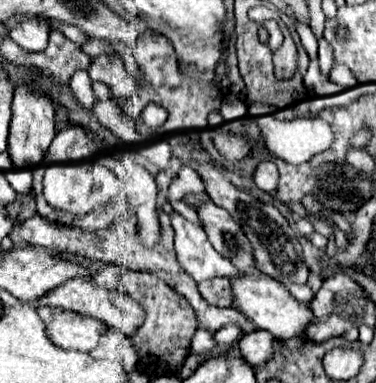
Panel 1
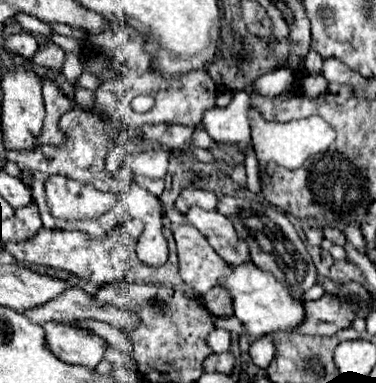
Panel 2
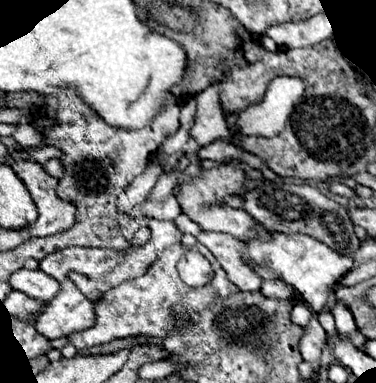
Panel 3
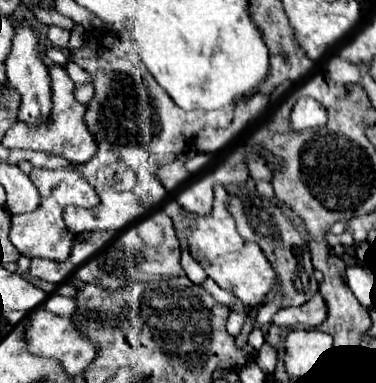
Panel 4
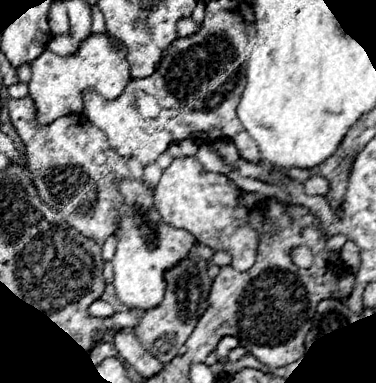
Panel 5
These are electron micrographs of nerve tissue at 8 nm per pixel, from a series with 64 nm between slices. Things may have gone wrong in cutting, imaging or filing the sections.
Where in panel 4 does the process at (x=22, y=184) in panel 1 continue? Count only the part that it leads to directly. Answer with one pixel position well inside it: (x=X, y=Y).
(x=22, y=195)

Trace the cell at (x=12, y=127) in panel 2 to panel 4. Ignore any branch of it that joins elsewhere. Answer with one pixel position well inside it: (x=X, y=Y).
(x=25, y=72)

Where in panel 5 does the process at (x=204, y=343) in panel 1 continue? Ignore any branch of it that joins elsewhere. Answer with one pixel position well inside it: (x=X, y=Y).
(x=101, y=310)

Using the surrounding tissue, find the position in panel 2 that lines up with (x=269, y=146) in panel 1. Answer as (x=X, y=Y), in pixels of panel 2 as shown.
(x=267, y=149)

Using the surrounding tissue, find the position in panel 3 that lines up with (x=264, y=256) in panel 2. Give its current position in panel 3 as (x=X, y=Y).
(x=298, y=225)

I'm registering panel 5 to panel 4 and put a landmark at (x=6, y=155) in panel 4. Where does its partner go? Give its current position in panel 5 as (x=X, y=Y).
(x=91, y=10)

